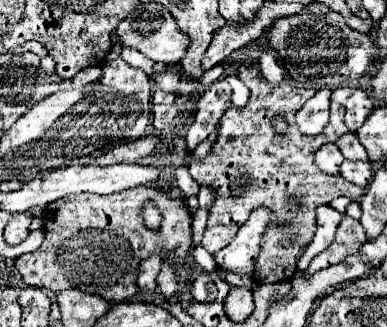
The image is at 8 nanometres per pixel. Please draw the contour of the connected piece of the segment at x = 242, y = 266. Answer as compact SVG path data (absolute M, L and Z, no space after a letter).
M268 209L253 210L248 223L240 227L234 239L222 249L222 253L214 253L216 265L224 271L252 277L256 257L260 251L260 239L268 226L268 221L272 219L274 215Z

